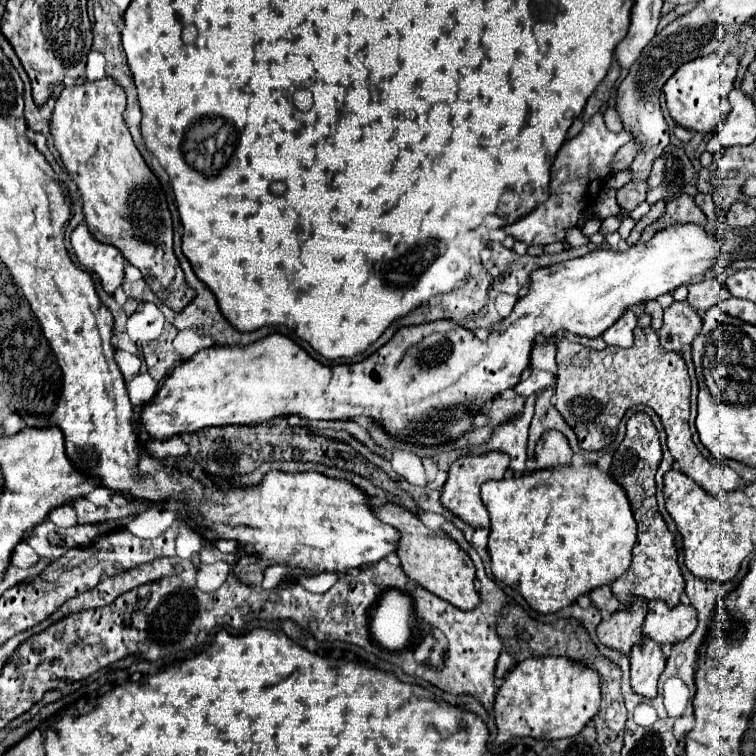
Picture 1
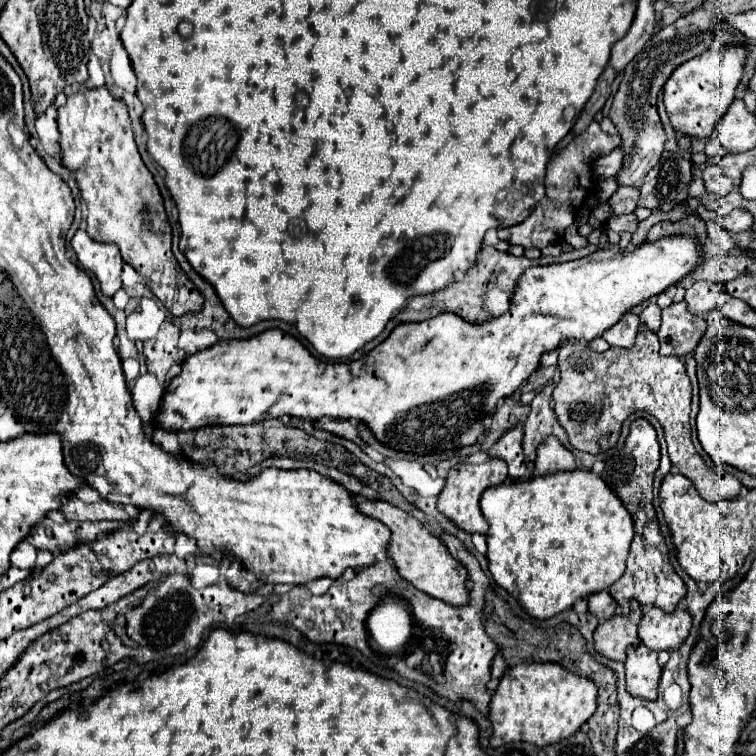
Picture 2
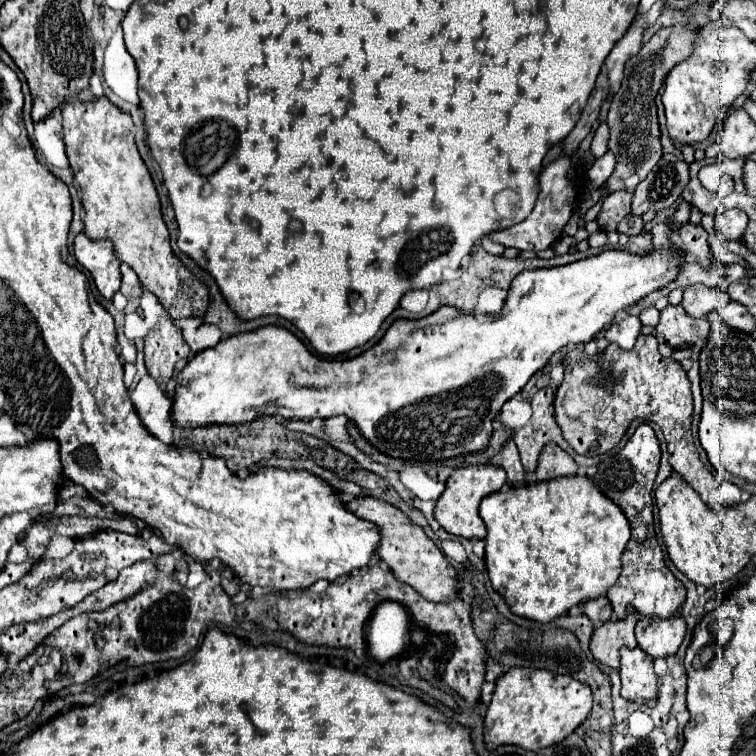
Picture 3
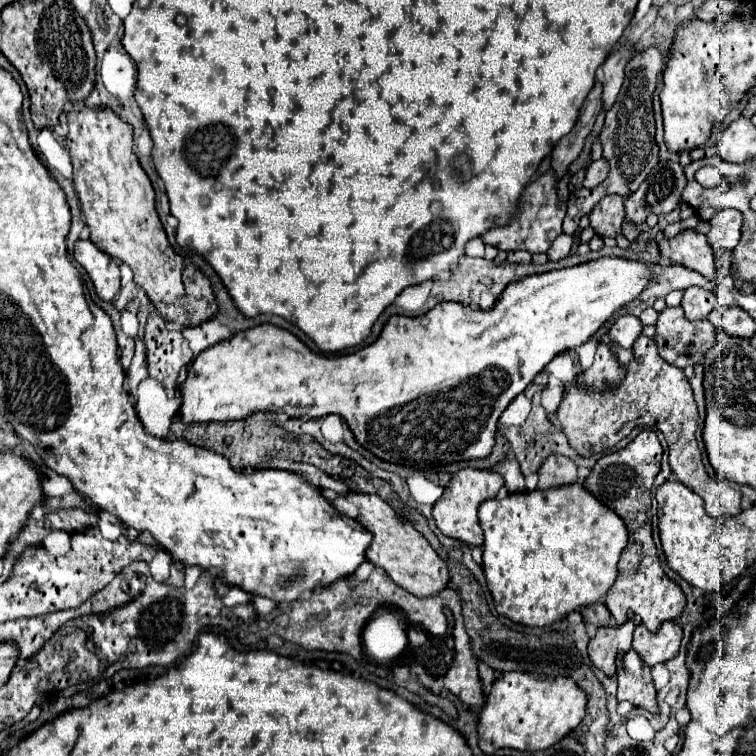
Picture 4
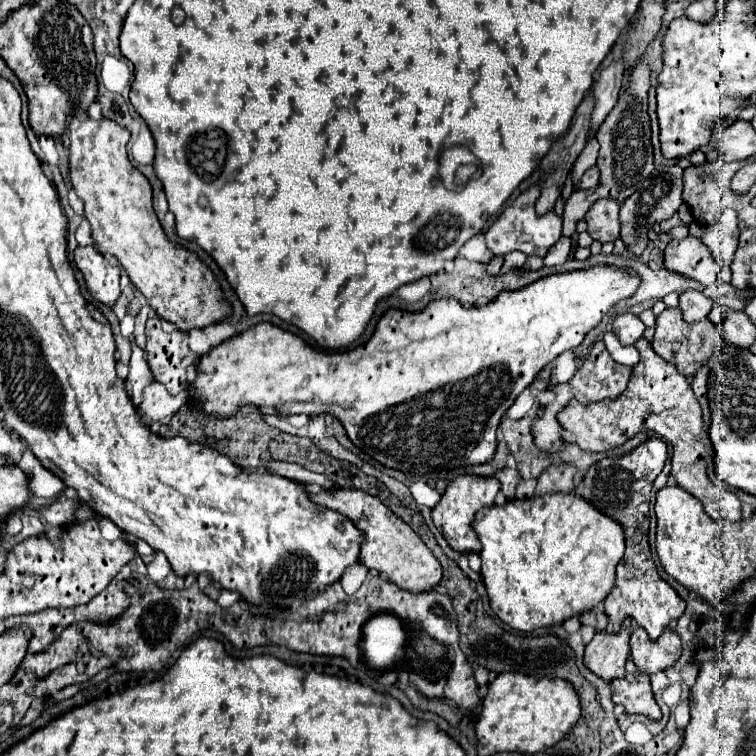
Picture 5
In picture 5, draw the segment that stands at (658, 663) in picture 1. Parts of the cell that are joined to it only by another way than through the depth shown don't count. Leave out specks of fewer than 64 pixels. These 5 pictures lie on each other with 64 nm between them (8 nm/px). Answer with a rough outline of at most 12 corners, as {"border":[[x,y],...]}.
{"border":[[632,660],[624,678],[612,680],[616,704],[628,714],[660,720],[650,676]]}

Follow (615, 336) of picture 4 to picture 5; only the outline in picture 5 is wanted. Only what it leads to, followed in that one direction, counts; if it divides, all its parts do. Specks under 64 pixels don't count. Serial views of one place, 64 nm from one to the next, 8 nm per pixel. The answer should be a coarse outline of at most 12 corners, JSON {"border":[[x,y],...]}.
{"border":[[630,312],[616,316],[612,332],[622,346],[634,344],[646,326]]}

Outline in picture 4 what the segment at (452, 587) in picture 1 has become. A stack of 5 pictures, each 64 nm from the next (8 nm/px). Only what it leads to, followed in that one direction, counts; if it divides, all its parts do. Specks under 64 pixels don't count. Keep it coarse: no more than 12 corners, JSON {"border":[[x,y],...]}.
{"border":[[380,496],[332,504],[374,534],[366,556],[420,598],[448,588],[446,562]]}

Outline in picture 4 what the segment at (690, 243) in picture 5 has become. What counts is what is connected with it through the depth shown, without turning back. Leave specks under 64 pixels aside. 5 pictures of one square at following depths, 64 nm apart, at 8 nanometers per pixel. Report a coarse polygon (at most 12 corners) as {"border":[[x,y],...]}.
{"border":[[692,228],[666,240],[656,234],[662,256],[706,278],[716,278],[716,252],[706,234]]}

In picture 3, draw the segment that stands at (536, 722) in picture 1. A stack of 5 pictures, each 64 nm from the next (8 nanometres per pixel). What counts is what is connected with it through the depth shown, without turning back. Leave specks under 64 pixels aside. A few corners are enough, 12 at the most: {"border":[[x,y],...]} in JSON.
{"border":[[540,668],[496,680],[488,750],[540,750],[592,712],[592,688]]}

